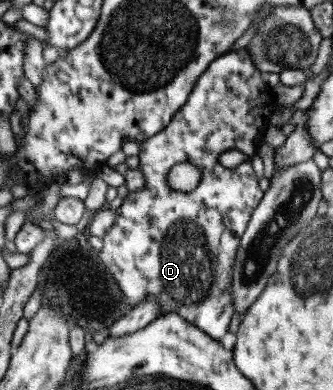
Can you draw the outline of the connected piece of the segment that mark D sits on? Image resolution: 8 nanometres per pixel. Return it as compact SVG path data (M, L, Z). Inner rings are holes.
M240 48L238 50L229 50L220 57L214 59L208 64L208 67L198 76L194 87L190 90L186 101L182 104L182 107L170 118L167 126L159 131L156 135L150 138L142 140L139 143L139 153L137 155L139 159L138 170L142 173L144 178L144 185L142 190L128 192L122 198L122 204L115 210L115 219L113 225L110 227L108 232L102 236L102 248L97 252L102 265L109 271L112 279L114 279L119 291L124 295L124 299L128 302L128 305L136 306L138 302L141 302L146 296L156 298L158 300L161 313L172 313L178 314L182 319L185 319L188 323L195 325L199 330L202 330L206 335L209 335L212 339L218 340L226 333L228 329L228 323L232 319L234 313L231 304L230 295L230 273L232 273L232 266L234 263L234 256L239 244L240 236L243 234L243 230L248 224L250 215L258 203L260 198L263 196L263 192L260 191L257 183L257 177L254 175L254 171L251 167L251 158L256 155L257 142L260 141L262 129L267 123L264 115L264 107L261 103L258 103L258 99L262 99L262 93L269 94L268 86L262 81L260 72L254 67L254 62L251 60L250 54L247 49ZM236 150L242 153L246 159L239 166L233 169L224 169L221 167L218 158L219 156L227 151ZM180 162L192 162L192 165L198 167L200 171L200 182L194 190L189 192L182 192L172 190L166 182L166 175L172 165Z

